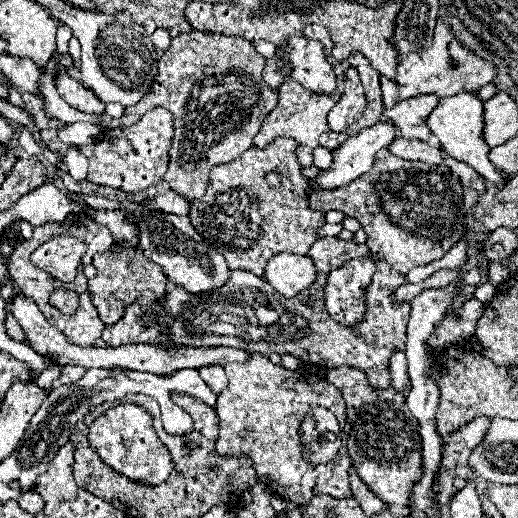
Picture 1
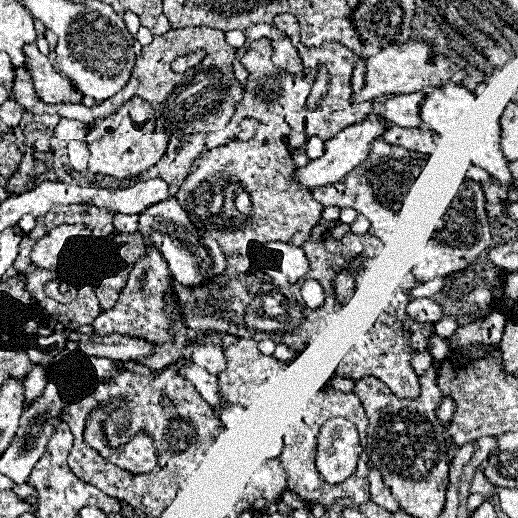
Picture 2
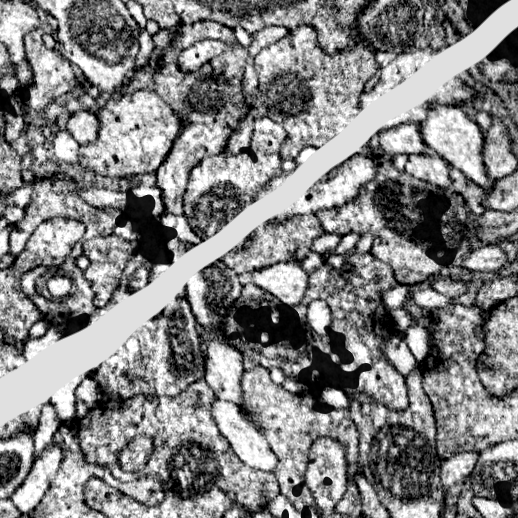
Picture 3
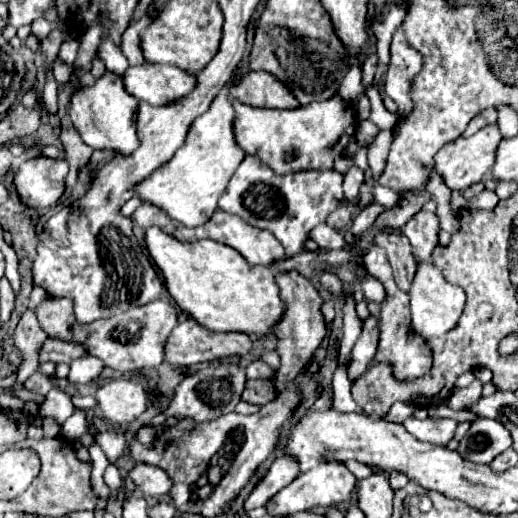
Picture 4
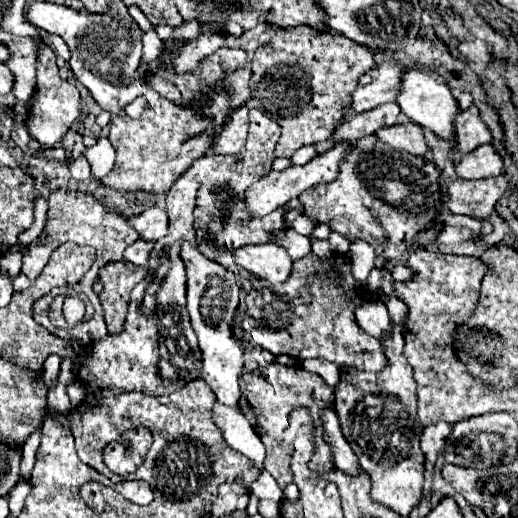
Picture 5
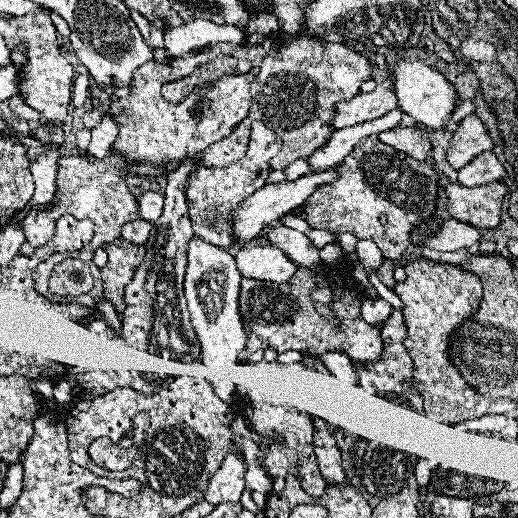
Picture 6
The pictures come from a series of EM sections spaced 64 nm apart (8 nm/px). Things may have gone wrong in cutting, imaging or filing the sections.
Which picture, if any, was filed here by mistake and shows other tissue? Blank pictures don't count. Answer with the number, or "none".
4

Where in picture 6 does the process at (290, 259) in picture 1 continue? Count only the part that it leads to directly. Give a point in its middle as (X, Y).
(265, 262)

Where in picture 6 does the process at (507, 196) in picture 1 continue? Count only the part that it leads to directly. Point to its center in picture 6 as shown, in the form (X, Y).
(481, 208)

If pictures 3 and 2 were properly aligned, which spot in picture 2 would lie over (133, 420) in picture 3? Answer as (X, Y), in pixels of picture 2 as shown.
(118, 392)

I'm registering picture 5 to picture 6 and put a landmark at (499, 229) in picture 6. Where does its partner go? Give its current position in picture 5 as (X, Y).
(493, 222)

